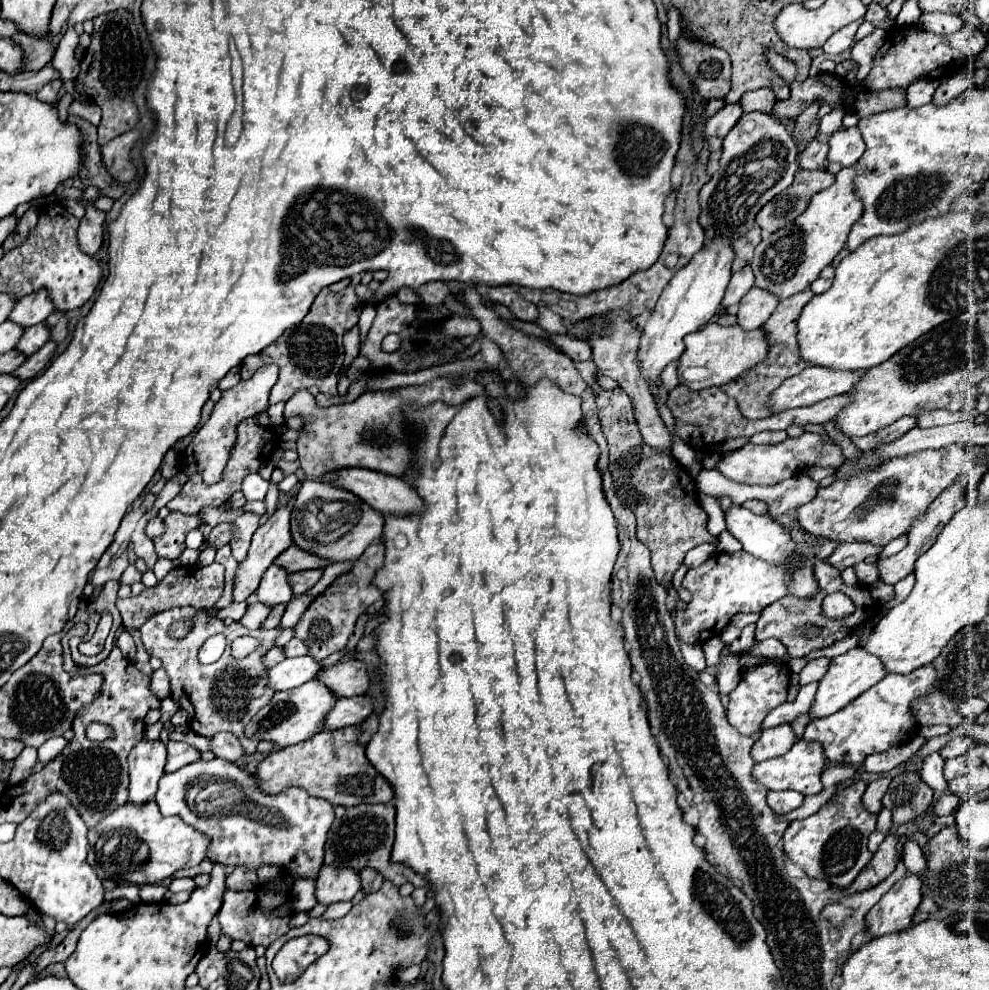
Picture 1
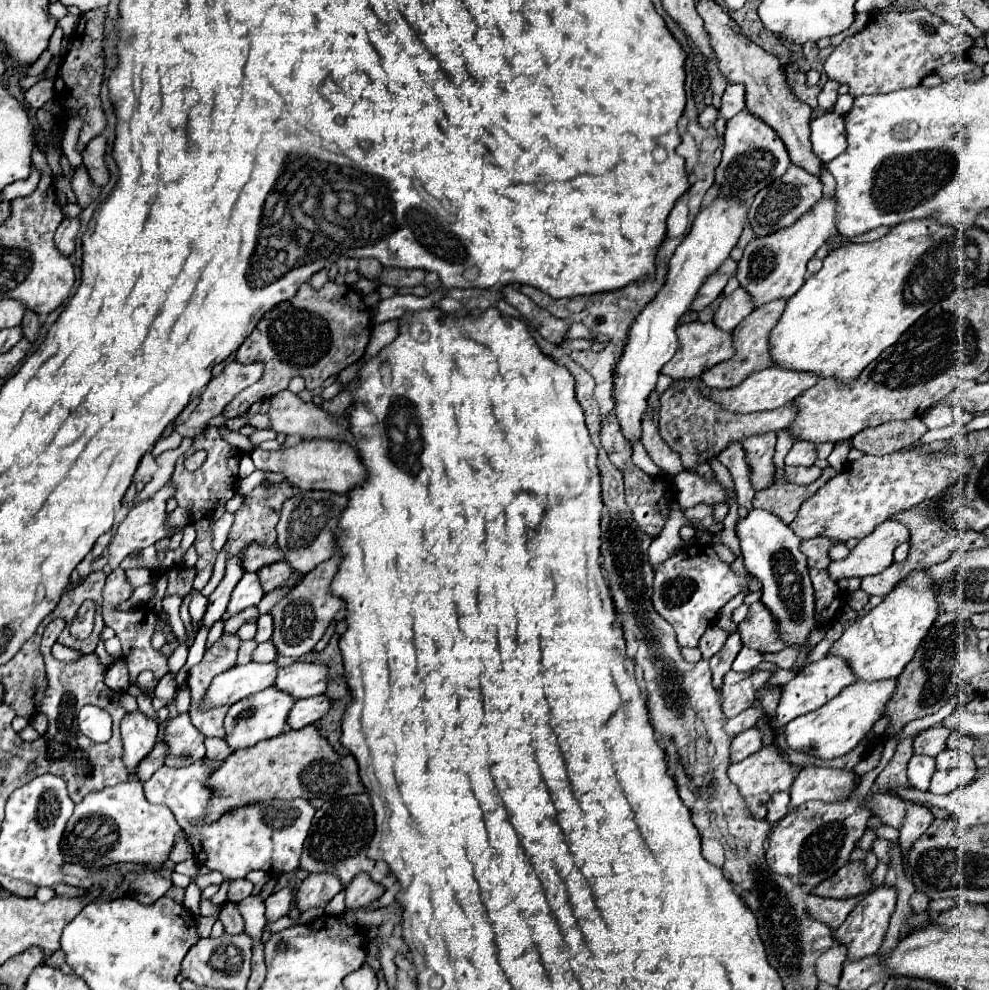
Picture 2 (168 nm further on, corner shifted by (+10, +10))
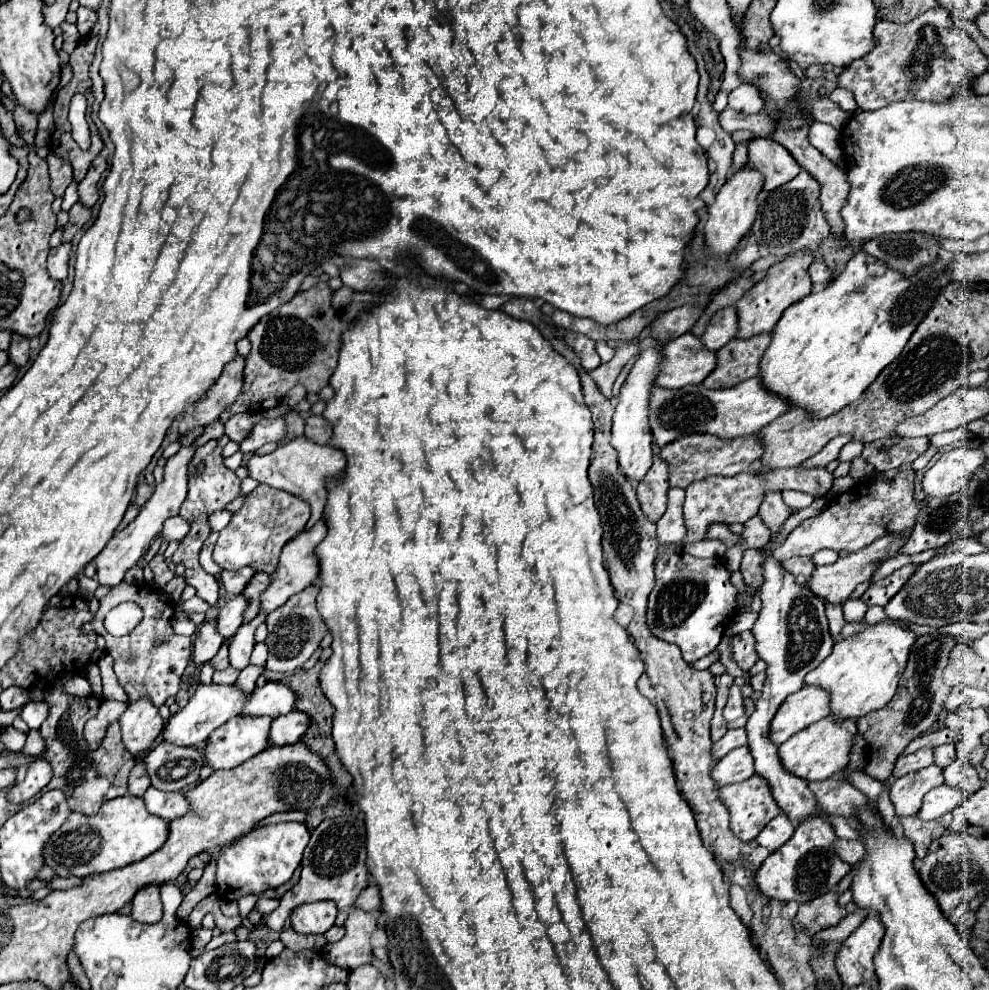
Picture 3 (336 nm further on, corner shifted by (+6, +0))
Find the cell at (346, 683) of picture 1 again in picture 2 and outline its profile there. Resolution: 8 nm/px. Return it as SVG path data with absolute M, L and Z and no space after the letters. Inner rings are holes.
M295 662L279 670L273 686L293 694L295 698L309 698L309 696L325 694L327 666L319 666L317 662Z

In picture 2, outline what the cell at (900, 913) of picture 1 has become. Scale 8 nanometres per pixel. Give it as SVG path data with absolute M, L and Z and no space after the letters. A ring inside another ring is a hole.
M883 884L877 890L873 890L871 894L867 894L855 906L855 910L847 916L847 920L835 932L835 938L847 946L847 958L857 960L863 956L871 956L881 948L885 934L887 934L887 928L889 928L891 914L895 912L895 904L897 904L897 888Z

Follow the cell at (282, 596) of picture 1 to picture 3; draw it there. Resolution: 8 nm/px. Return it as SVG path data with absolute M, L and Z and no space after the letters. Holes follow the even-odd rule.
M235 596L233 600L229 600L217 618L217 632L221 634L221 638L231 638L237 628L241 626L241 618L243 618L243 610L247 608L247 600L245 596Z

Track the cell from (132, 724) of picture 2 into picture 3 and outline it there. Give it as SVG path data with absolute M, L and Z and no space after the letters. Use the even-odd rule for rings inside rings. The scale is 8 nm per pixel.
M151 700L129 702L127 710L119 718L125 748L133 756L145 756L157 742L163 724L157 706L151 704Z

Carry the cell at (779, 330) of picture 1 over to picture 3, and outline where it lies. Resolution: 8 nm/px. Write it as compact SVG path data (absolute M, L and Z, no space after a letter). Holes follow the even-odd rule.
M759 334L749 340L731 340L717 352L715 370L703 380L705 388L731 388L747 378L759 374L759 362L769 346L771 336Z

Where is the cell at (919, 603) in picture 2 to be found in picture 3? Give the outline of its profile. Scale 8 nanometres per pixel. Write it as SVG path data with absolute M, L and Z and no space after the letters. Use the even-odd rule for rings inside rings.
M875 624L867 630L835 642L833 652L805 676L807 686L819 686L829 692L829 716L837 722L859 720L873 710L881 710L893 698L897 682L907 666L915 634L897 624Z

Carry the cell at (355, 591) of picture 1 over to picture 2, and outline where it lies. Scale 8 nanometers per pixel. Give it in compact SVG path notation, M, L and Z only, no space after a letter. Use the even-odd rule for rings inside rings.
M335 554L335 558L329 558L327 562L321 562L315 570L311 570L309 574L305 574L295 588L291 590L291 594L287 594L273 610L273 620L275 620L275 630L273 630L273 644L277 646L277 652L281 656L291 656L291 658L301 658L303 654L311 652L315 648L315 644L323 638L327 626L333 622L335 614L343 608L343 600L333 596L329 592L331 582L339 570L339 562L341 562L343 554Z

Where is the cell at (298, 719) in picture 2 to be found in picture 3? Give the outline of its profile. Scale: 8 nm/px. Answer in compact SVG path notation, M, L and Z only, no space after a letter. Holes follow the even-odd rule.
M291 710L289 714L277 716L271 724L271 746L295 744L307 728L309 728L309 718L299 710Z

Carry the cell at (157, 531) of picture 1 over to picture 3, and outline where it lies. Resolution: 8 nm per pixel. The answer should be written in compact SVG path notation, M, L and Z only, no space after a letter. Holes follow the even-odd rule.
M181 446L179 452L167 460L165 478L163 478L161 484L157 484L153 496L141 508L139 516L125 530L115 534L107 542L105 550L97 556L97 580L99 580L101 586L117 586L123 580L125 570L133 568L141 560L141 556L149 550L151 540L155 540L159 536L159 532L161 532L163 522L167 518L179 514L179 508L181 508L181 504L183 504L183 500L187 496L187 466L189 466L193 454L195 454L195 446Z

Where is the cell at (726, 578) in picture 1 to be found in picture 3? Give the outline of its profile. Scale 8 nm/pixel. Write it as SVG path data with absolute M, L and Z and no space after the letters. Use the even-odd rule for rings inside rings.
M669 550L667 554L655 560L655 588L649 594L647 604L647 626L653 636L659 640L667 640L675 644L683 652L683 660L687 664L697 662L711 650L715 650L721 642L721 636L733 616L737 614L737 588L731 584L731 572L725 568L723 560L717 558L695 558L681 550Z

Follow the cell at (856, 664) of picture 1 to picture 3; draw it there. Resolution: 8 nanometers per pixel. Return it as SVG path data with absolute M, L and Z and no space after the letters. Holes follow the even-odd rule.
M803 686L799 692L787 696L771 720L771 742L783 744L799 730L829 714L829 696L815 686Z

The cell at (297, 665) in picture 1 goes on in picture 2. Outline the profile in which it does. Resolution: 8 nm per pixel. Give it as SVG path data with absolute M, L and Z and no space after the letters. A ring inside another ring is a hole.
M275 660L233 666L231 670L213 678L213 682L205 694L207 706L235 704L263 688L269 688L275 682L277 672L279 672L279 666Z

